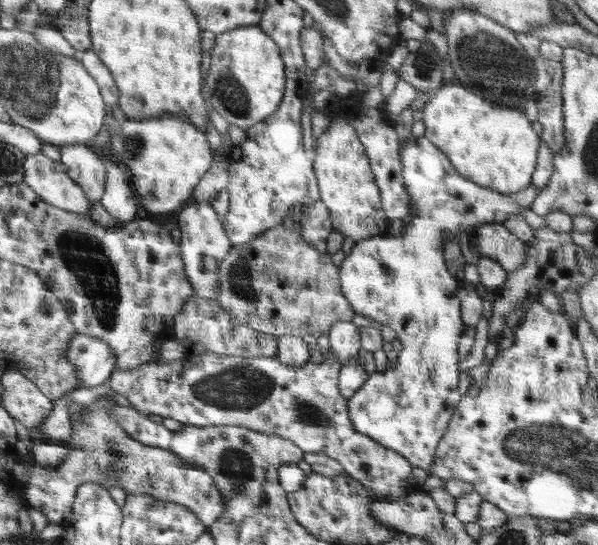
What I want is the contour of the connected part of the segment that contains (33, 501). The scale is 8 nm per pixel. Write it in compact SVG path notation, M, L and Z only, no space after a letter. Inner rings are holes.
M108 395L100 396L94 399L93 404L86 406L86 415L82 417L82 421L78 421L74 417L70 419L72 420L72 435L66 441L60 441L60 443L64 443L70 448L70 453L66 455L66 459L56 469L44 469L37 464L32 467L32 473L30 473L25 491L27 505L44 513L49 523L64 524L72 515L72 504L74 503L77 487L87 481L95 481L106 489L118 484L124 489L126 496L128 494L150 494L156 500L170 501L186 506L198 516L198 519L205 526L218 521L226 506L224 506L224 496L216 488L212 476L204 471L202 466L196 466L192 462L183 462L174 452L159 447L146 446L139 441L130 439L118 427L118 423L112 419L110 406L114 406L114 404L116 404L116 401L112 397Z

